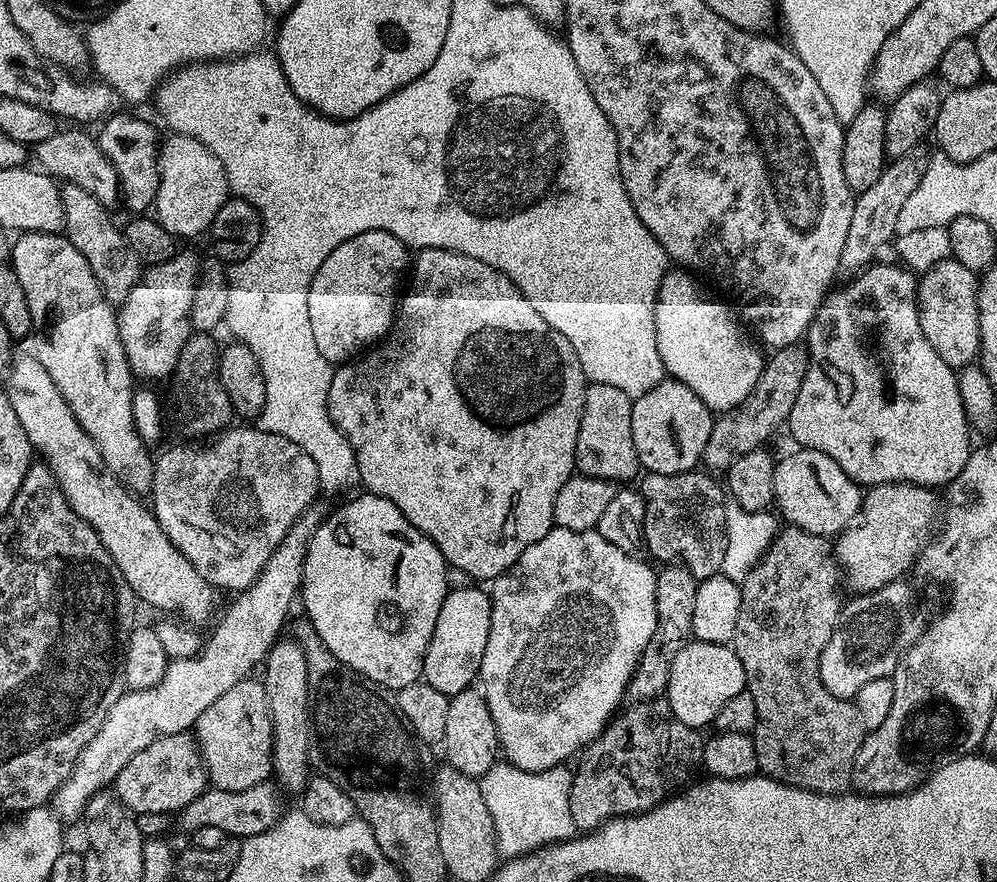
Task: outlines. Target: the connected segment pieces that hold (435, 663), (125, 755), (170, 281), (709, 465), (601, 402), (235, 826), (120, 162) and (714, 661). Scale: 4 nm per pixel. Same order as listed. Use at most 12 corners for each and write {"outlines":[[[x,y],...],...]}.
{"outlines":[[[449,591],[423,683],[452,697],[477,683],[492,597]],[[325,515],[296,519],[198,655],[125,690],[50,801],[79,821],[150,742],[249,679],[297,603]],[[201,257],[143,269],[116,312],[133,377],[167,381],[194,335]],[[803,347],[765,359],[747,400],[713,423],[703,467],[727,473],[781,431],[807,372]],[[589,383],[575,471],[637,479],[633,397]],[[271,779],[246,790],[209,787],[178,814],[185,834],[228,838],[270,830],[286,811]],[[113,114],[100,149],[132,214],[155,205],[160,181],[156,128]],[[692,638],[674,654],[666,699],[704,730],[745,688],[732,647]]]}

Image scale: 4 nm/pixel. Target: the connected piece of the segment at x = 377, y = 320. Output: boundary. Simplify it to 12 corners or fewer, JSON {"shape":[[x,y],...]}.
{"shape":[[386,230],[342,242],[308,295],[322,358],[387,336],[409,249]]}

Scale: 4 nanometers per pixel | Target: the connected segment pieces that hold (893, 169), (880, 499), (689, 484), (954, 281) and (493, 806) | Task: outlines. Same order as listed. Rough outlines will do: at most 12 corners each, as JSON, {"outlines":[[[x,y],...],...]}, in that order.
{"outlines":[[[925,157],[885,163],[855,197],[840,267],[864,271],[893,243]],[[874,484],[834,540],[853,593],[913,571],[937,493]],[[707,471],[638,484],[653,561],[699,582],[726,558],[726,492]],[[951,258],[916,285],[922,334],[957,370],[980,354],[977,273]],[[568,766],[479,777],[501,857],[577,835]]]}

